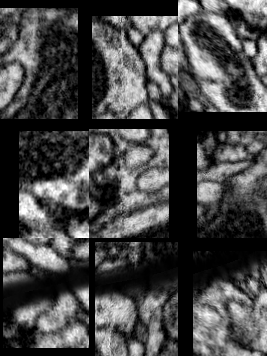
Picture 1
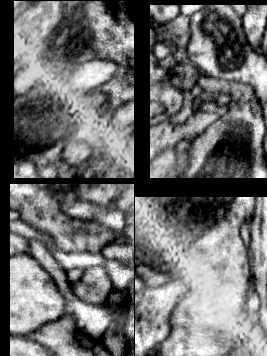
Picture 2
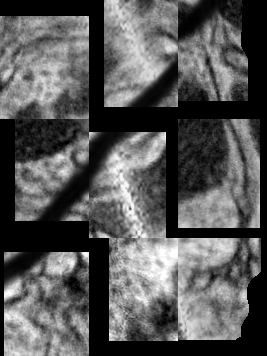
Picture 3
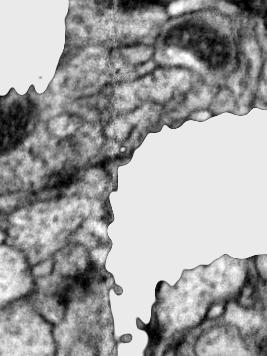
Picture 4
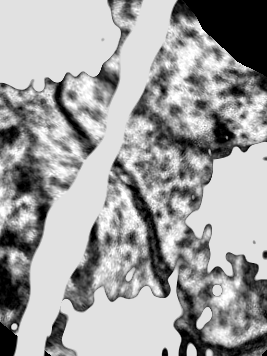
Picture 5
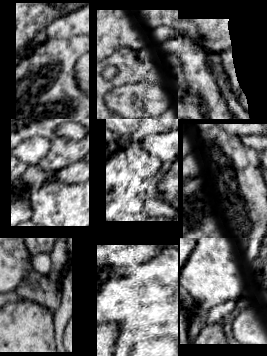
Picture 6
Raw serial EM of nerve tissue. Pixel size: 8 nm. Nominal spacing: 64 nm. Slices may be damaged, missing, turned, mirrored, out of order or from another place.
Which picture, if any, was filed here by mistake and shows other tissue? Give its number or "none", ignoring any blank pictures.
5

